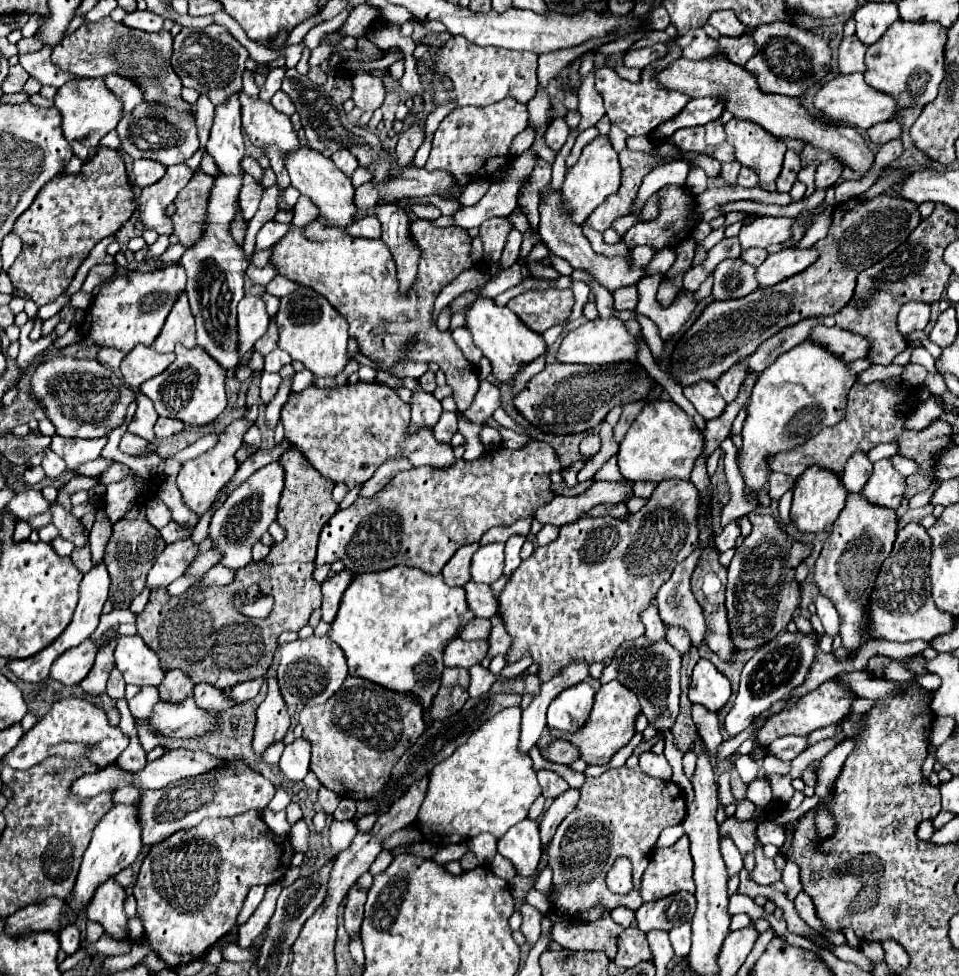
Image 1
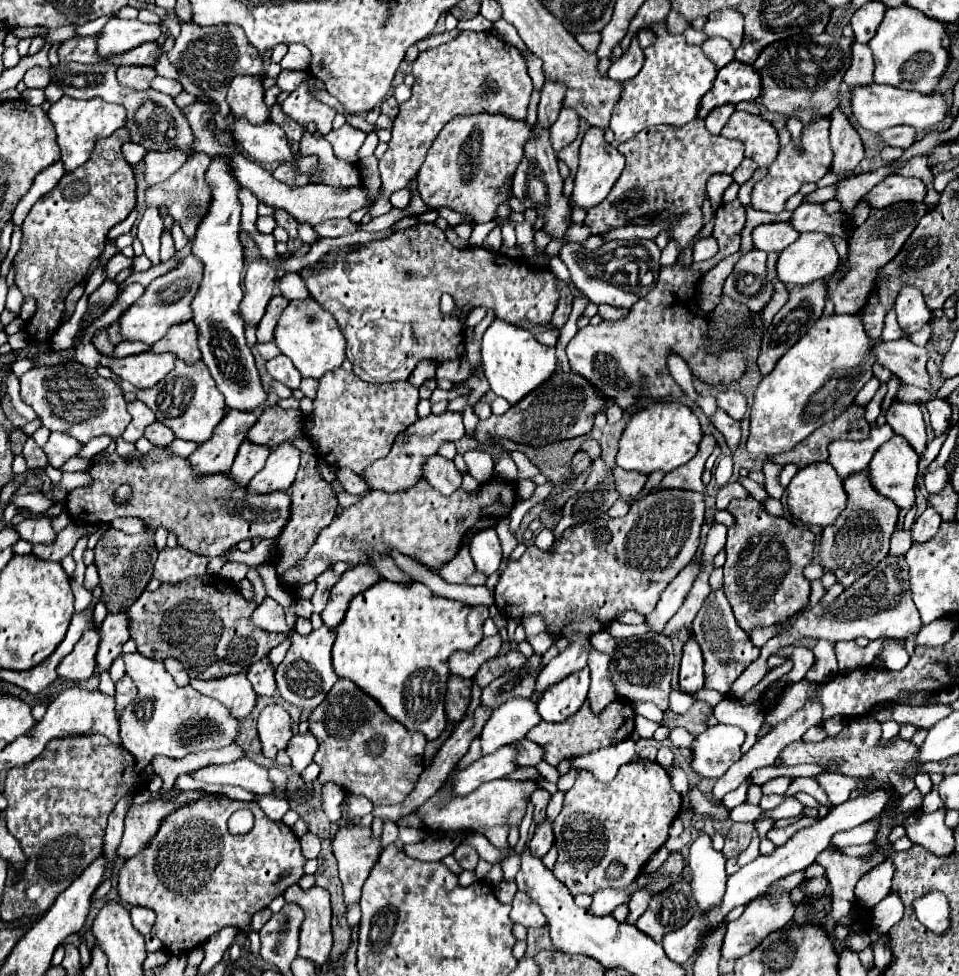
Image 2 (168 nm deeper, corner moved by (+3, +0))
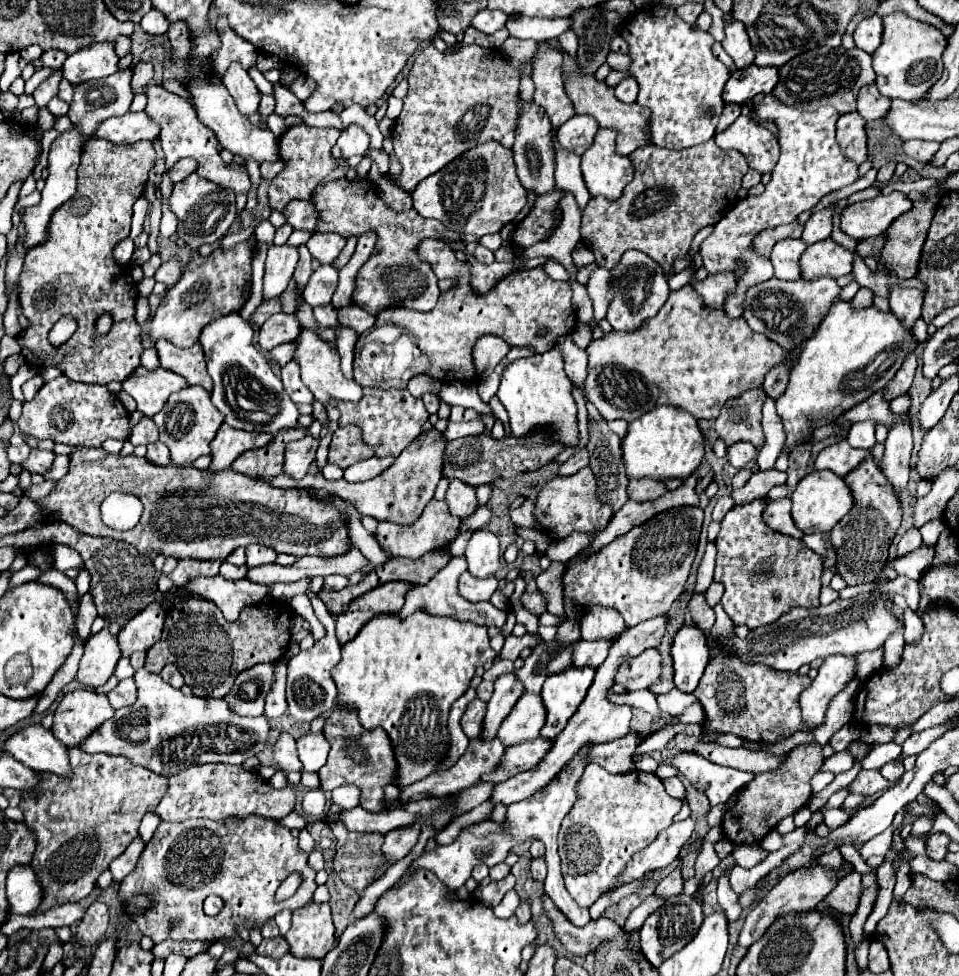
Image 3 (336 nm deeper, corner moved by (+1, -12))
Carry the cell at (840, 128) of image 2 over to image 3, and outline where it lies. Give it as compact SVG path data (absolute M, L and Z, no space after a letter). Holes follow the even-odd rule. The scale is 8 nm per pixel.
M857 111L848 112L838 120L838 144L846 156L856 164L862 164L868 158L866 148L866 120Z

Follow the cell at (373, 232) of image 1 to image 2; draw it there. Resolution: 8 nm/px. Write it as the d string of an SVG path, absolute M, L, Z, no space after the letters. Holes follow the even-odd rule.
M346 218L346 220L328 220L324 224L318 224L314 230L322 238L338 238L338 236L344 236L344 234L354 234L358 230L358 226L360 224Z

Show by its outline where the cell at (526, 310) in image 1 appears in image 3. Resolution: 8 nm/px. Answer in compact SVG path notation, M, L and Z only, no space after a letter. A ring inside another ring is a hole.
M424 240L420 244L418 254L422 256L422 260L430 262L430 266L434 268L438 278L458 278L460 284L448 292L440 294L440 300L436 304L434 310L430 312L414 312L408 308L388 308L386 312L376 316L376 324L372 326L372 330L368 330L366 334L362 334L358 338L356 344L356 358L354 358L354 380L358 380L358 384L362 386L370 386L370 388L382 388L382 390L390 390L390 388L406 388L408 380L416 374L428 374L440 382L448 382L448 380L462 380L462 382L472 382L476 378L476 366L474 366L474 358L472 358L472 348L476 344L478 338L486 336L486 334L494 334L500 336L510 348L522 348L528 346L532 348L536 354L548 352L552 350L560 338L568 336L568 326L572 320L570 330L574 330L576 326L576 314L572 308L572 288L568 282L556 282L552 280L542 266L536 268L524 268L518 270L506 278L502 278L488 294L476 294L470 288L470 264L468 262L458 262L454 256L454 250L438 240ZM546 328L548 334L546 336L538 336L538 330Z

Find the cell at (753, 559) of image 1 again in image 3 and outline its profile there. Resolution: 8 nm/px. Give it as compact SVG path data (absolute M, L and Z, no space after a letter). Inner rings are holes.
M754 500L748 504L736 504L722 520L722 530L716 538L718 548L718 560L716 560L716 574L714 580L724 584L724 596L722 596L722 608L730 616L734 624L746 624L750 630L758 626L772 624L778 620L784 612L788 612L794 606L804 608L816 608L820 606L820 576L822 576L822 560L816 552L806 548L800 540L794 540L790 536L784 536L776 530L772 530L764 518L762 512L766 508L766 500Z

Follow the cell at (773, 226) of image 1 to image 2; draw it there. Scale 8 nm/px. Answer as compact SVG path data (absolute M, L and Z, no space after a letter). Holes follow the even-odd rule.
M772 222L772 224L760 224L752 230L754 248L764 252L782 252L786 246L796 242L800 234L788 224L788 222Z

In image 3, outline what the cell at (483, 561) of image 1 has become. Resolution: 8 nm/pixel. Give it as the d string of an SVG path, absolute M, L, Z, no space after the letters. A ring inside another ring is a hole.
M486 528L472 532L472 538L466 546L466 562L468 572L478 578L492 576L500 568L500 552L498 552L498 538Z

